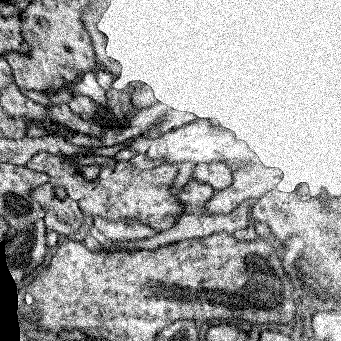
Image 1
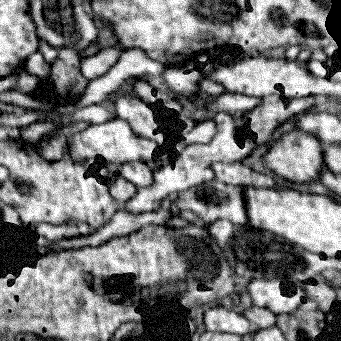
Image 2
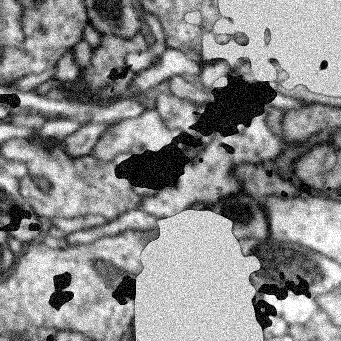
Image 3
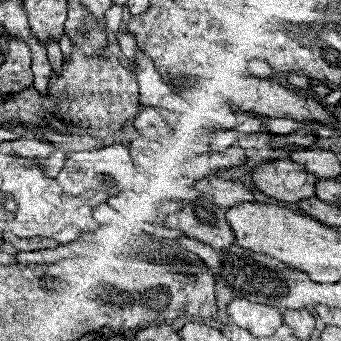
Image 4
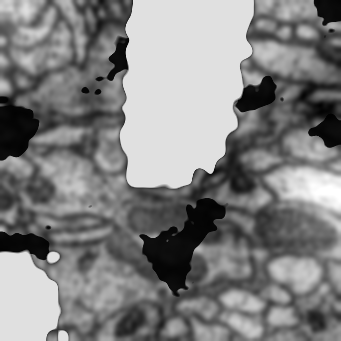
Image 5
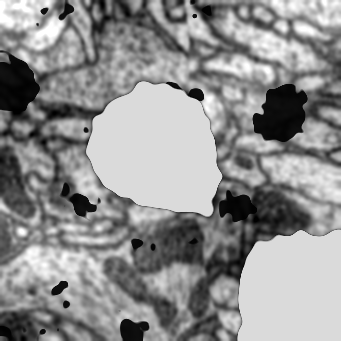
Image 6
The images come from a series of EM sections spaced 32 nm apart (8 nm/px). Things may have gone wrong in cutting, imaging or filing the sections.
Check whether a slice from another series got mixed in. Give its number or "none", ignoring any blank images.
none

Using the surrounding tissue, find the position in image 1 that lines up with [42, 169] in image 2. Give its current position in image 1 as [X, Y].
[79, 184]

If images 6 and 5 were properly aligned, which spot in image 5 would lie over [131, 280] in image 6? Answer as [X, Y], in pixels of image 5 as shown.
[117, 240]

